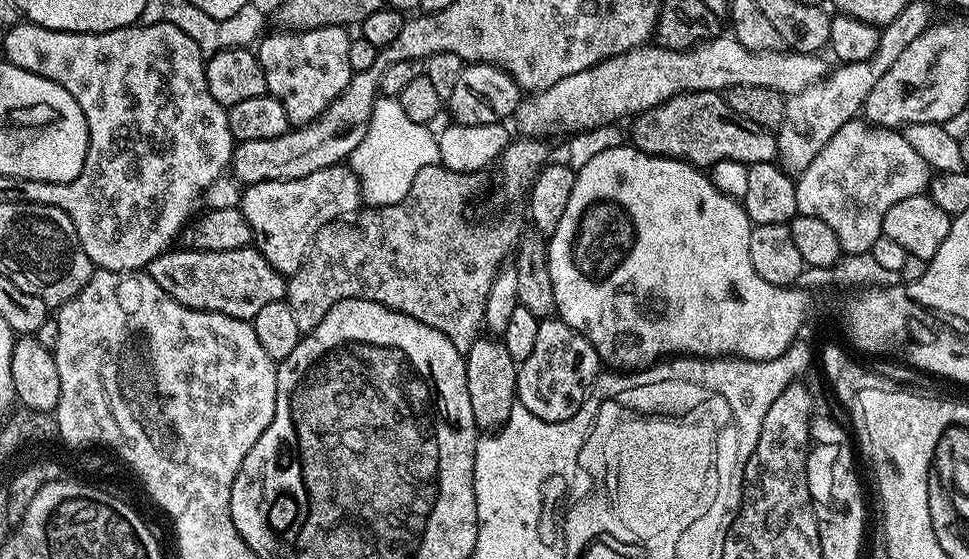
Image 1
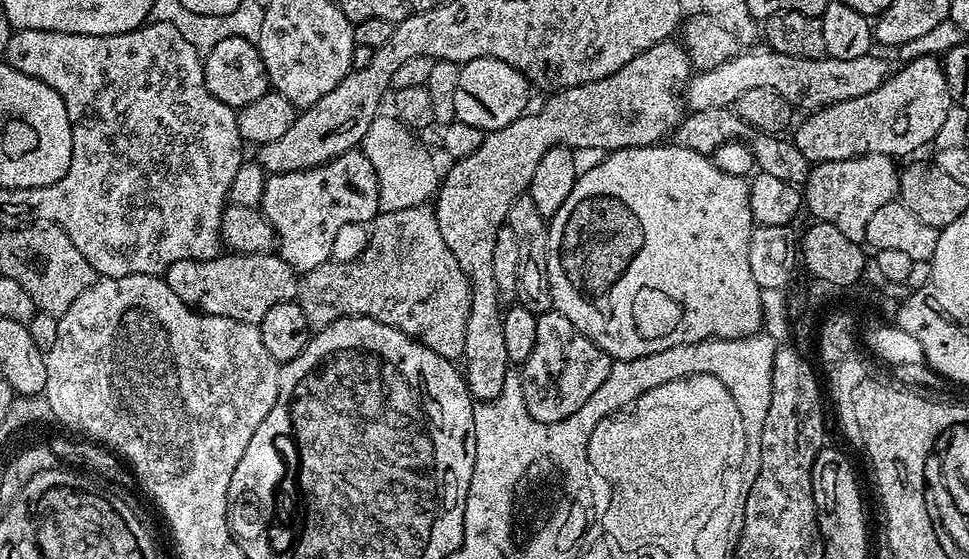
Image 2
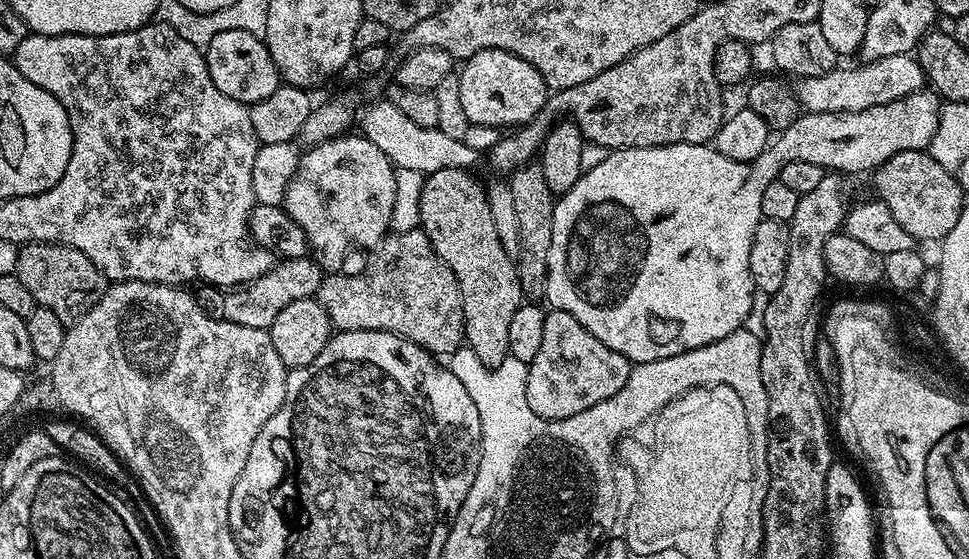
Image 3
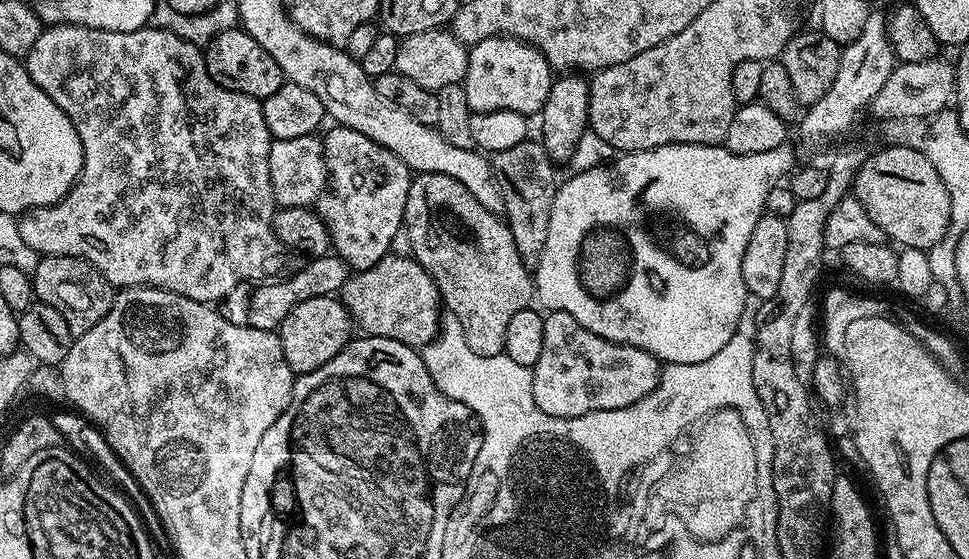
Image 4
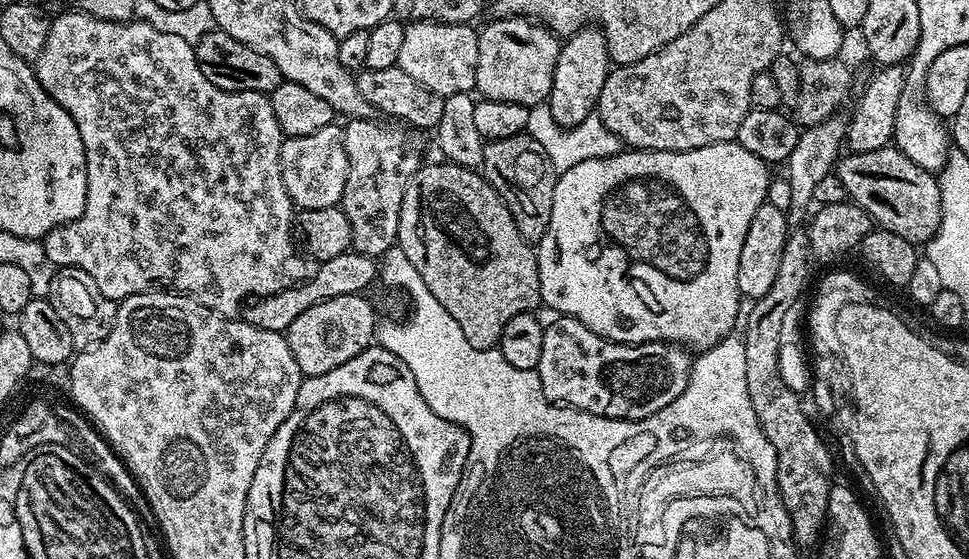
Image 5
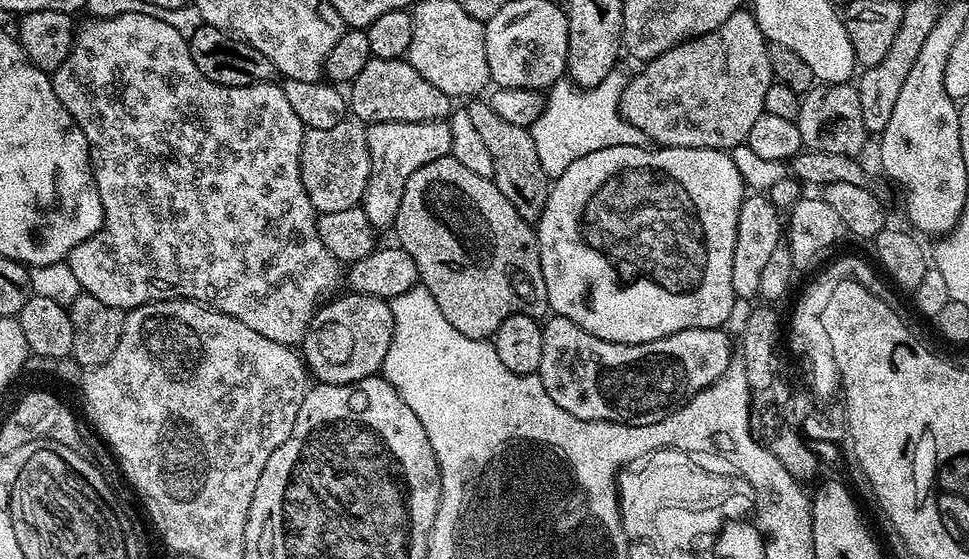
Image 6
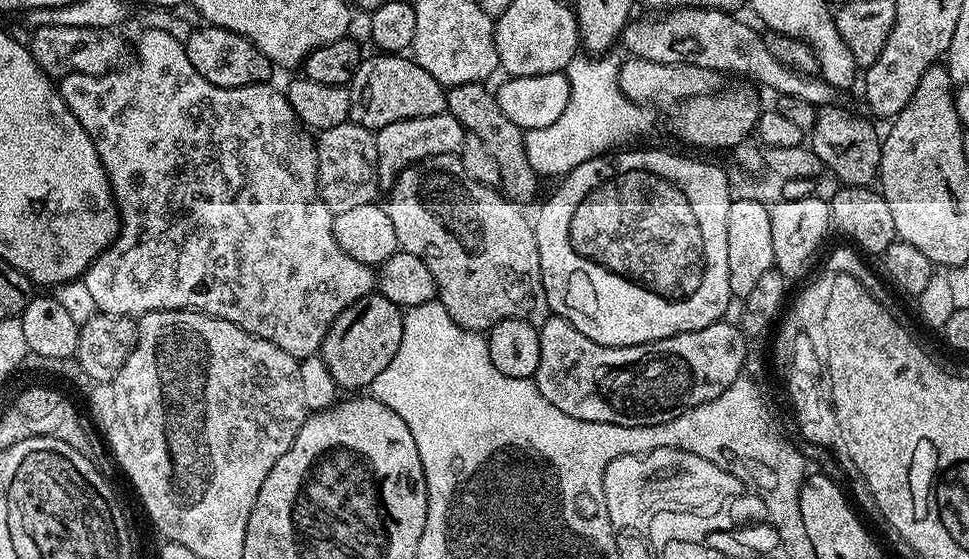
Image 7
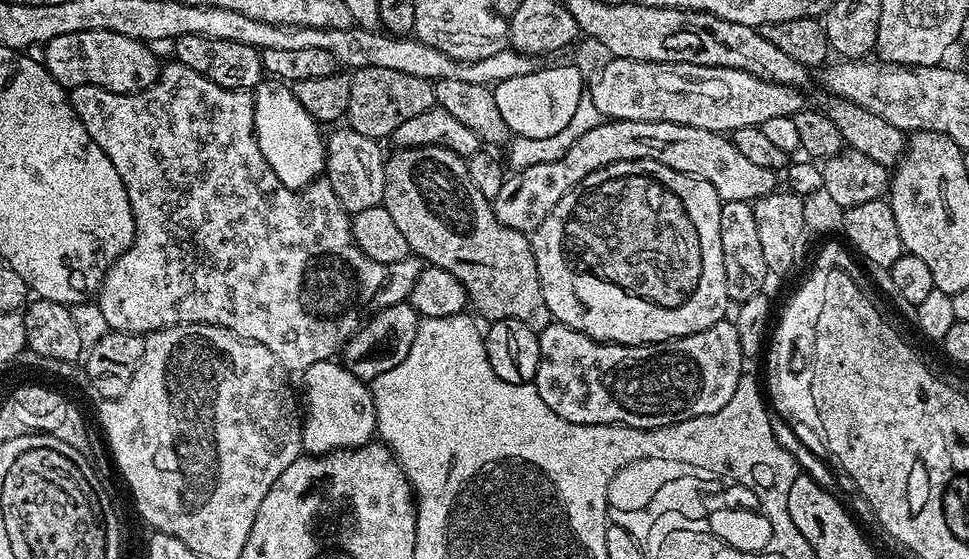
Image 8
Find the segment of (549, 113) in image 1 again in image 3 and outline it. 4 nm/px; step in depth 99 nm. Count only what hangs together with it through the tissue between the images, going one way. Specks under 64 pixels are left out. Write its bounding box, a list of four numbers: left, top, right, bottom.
[798,54,925,112]

